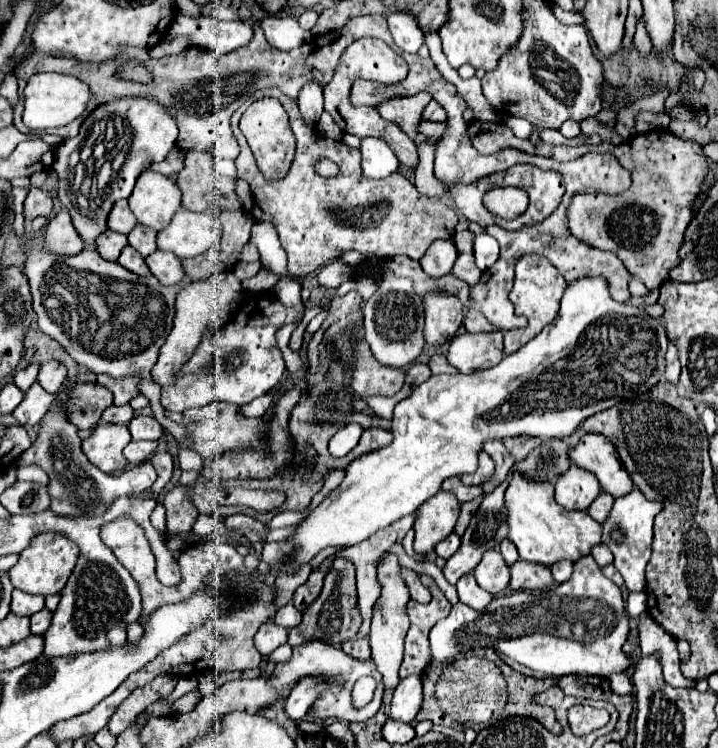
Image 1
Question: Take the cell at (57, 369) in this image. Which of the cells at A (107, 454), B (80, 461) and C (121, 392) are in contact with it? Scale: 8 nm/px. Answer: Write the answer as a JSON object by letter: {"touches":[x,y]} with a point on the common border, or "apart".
{"A":"apart","B":{"touches":[62,385]},"C":"apart"}

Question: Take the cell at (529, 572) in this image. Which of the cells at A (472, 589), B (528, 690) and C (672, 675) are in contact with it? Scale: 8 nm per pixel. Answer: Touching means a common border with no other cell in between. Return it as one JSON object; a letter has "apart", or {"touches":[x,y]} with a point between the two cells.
{"A":"apart","B":"apart","C":"apart"}

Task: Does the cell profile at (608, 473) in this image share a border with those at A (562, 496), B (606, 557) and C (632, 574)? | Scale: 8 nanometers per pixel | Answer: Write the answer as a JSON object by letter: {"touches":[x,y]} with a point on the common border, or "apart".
{"A":{"touches":[590,473]},"B":"apart","C":{"touches":[625,494]}}

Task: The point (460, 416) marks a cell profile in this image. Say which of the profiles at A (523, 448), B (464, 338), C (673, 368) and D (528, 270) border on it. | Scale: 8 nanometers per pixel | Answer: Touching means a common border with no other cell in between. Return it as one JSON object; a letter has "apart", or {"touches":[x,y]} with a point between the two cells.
{"A":{"touches":[522,435]},"B":{"touches":[481,369]},"C":{"touches":[665,359]},"D":{"touches":[543,327]}}

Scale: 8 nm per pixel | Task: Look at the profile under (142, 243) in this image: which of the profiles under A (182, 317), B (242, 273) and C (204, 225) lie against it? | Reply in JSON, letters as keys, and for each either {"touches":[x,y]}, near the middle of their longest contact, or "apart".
{"A":"apart","B":"apart","C":{"touches":[156,240]}}

